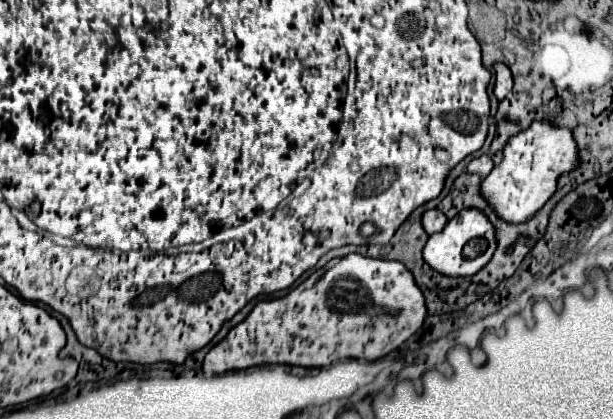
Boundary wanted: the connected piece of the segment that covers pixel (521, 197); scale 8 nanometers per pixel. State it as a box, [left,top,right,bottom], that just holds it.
[481,122,577,222]

